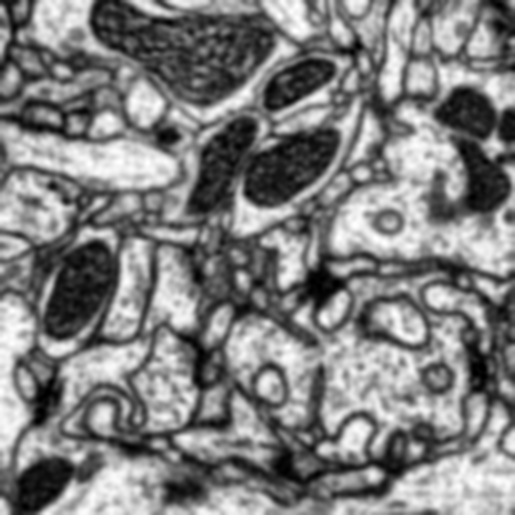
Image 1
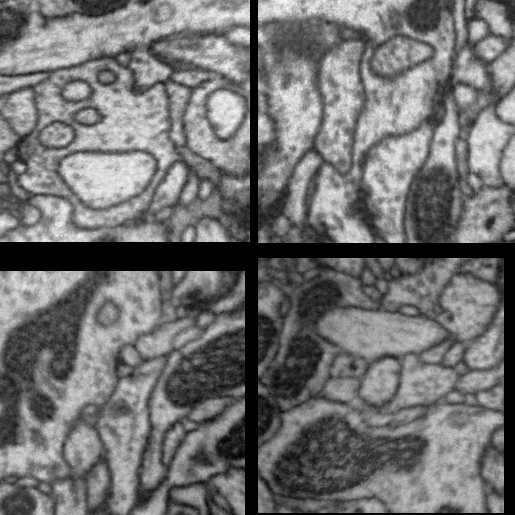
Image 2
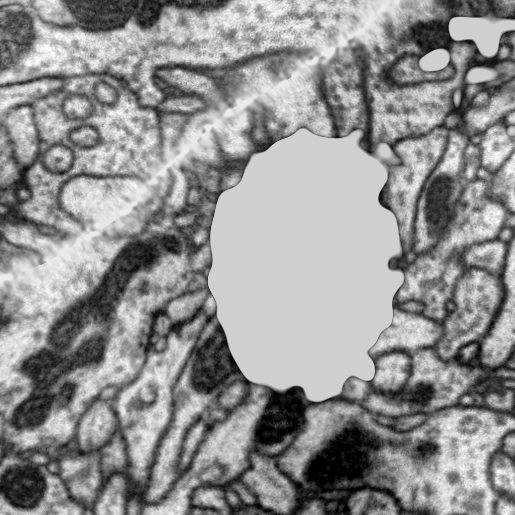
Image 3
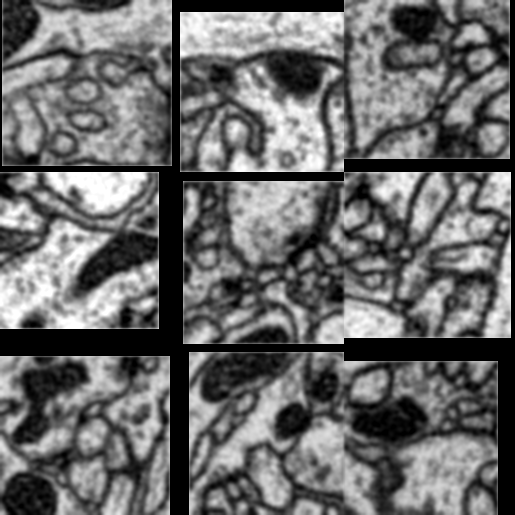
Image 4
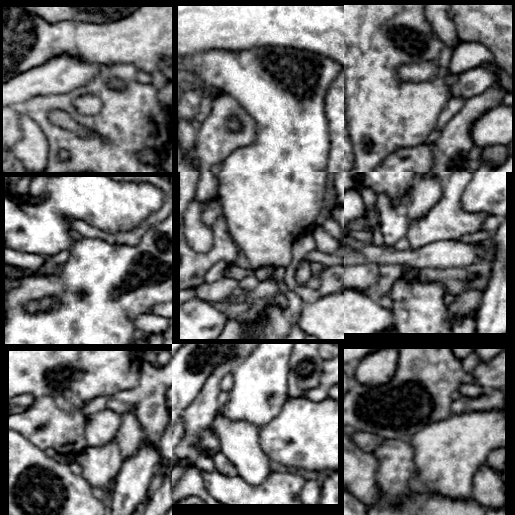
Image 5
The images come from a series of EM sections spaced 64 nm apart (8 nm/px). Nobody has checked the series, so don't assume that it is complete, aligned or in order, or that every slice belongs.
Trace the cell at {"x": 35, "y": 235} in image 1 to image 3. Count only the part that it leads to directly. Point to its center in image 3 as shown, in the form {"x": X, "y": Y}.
{"x": 478, "y": 296}

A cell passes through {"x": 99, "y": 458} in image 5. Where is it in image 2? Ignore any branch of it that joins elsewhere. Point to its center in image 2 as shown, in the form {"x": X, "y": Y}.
{"x": 70, "y": 496}

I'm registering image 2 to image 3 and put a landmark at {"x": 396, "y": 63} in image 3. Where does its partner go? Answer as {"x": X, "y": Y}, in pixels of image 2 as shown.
{"x": 389, "y": 45}

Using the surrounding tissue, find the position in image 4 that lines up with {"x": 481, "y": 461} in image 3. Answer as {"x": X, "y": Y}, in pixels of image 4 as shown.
{"x": 458, "y": 499}

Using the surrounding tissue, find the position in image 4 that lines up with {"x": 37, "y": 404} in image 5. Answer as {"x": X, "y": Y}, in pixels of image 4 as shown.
{"x": 26, "y": 409}

